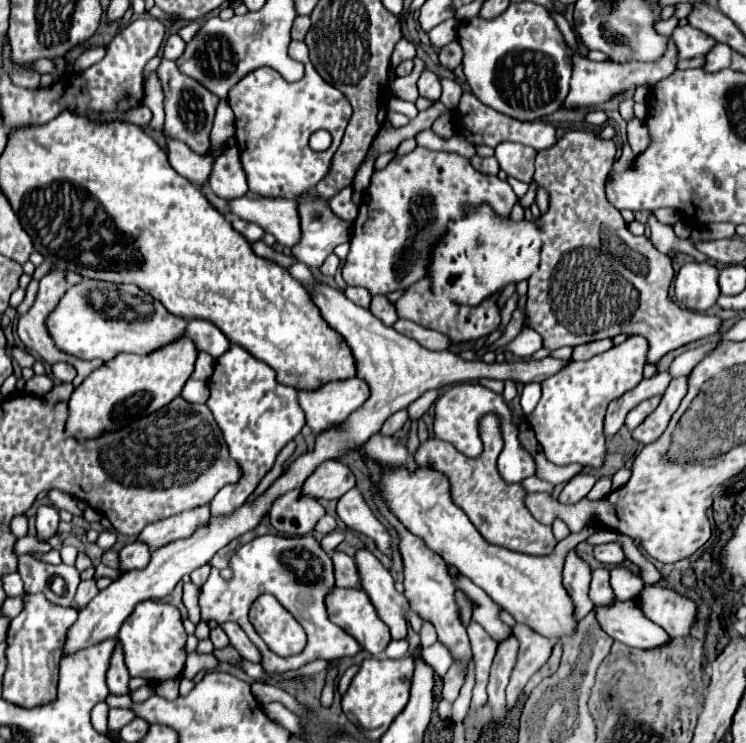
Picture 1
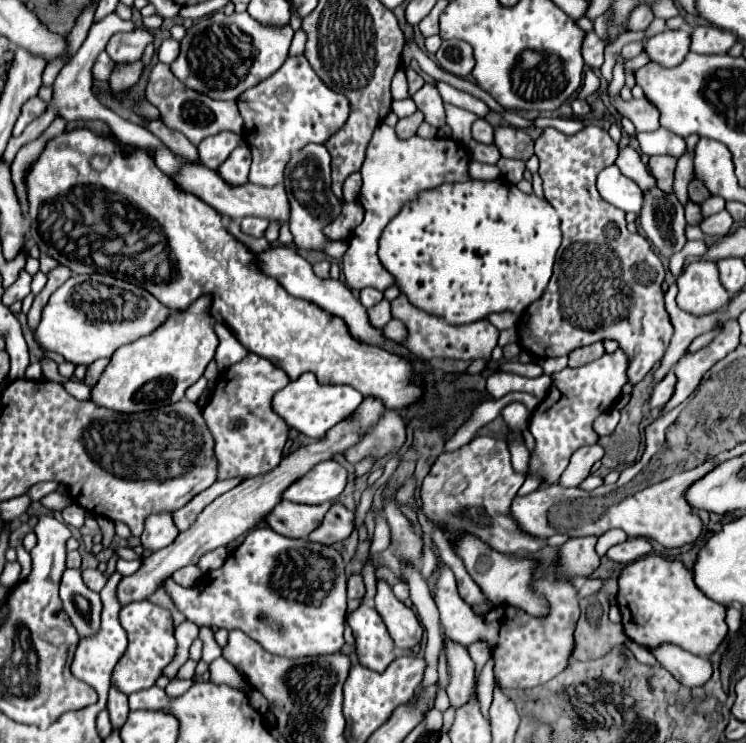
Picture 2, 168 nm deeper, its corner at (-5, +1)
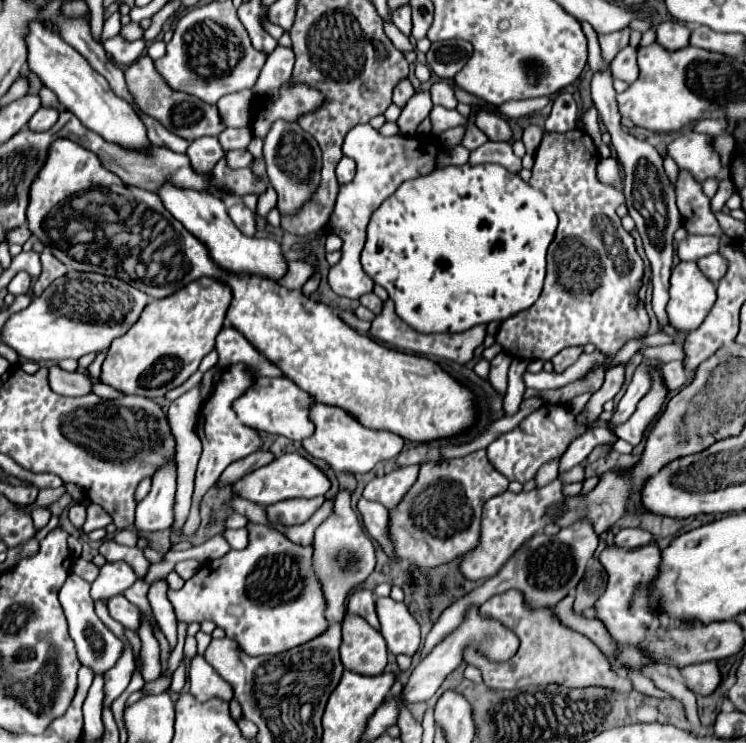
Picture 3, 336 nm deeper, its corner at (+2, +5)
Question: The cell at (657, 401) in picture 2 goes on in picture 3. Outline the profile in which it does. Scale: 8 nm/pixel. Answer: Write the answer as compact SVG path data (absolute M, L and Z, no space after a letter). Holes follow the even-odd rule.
M669 361L665 365L661 365L661 375L663 375L663 387L667 387L667 391L679 391L687 377L685 377L685 369L681 361Z

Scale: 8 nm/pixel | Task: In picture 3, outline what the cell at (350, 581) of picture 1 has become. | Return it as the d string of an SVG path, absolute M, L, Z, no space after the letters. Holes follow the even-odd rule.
M359 587L359 591L353 591L349 595L349 613L357 613L357 615L365 617L375 629L379 629L379 621L375 615L375 599L369 589Z

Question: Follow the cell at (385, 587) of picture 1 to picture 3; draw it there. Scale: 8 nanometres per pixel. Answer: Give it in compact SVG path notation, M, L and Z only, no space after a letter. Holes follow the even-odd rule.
M377 597L377 617L381 623L381 635L387 641L387 649L393 655L413 655L419 649L419 623L407 611L405 603L397 603L391 597Z

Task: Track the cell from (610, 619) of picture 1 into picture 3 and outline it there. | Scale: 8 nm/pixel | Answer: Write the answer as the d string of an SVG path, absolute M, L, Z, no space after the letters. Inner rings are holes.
M715 661L687 665L687 667L679 669L679 673L687 681L687 687L699 695L709 695L719 685L719 669L717 669Z

